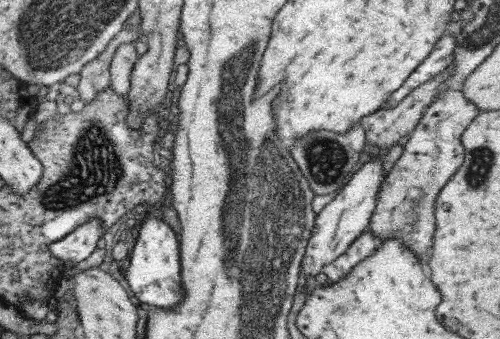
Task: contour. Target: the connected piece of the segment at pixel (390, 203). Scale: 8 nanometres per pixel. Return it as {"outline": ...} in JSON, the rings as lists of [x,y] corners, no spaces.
{"outline":[[[460,88],[446,89],[435,97],[435,100],[424,110],[421,118],[416,122],[402,156],[396,161],[396,165],[390,169],[390,173],[388,173],[378,192],[376,208],[372,213],[368,227],[370,233],[374,234],[380,241],[387,237],[398,238],[404,243],[405,248],[417,256],[426,255],[426,251],[432,245],[432,237],[436,229],[434,209],[436,209],[436,201],[440,195],[439,191],[463,165],[465,150],[462,144],[462,135],[480,112],[470,100],[466,99]]]}

